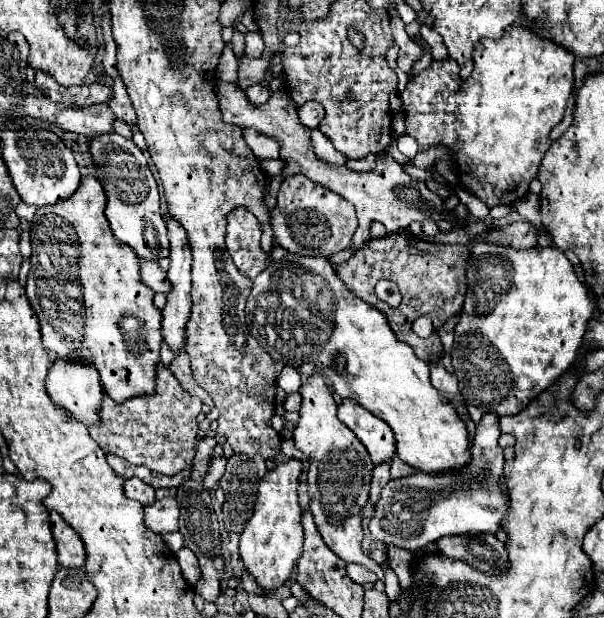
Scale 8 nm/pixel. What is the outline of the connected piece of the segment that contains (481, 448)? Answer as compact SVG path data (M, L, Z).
M486 412L482 418L496 418L496 422L482 422L476 426L472 444L472 464L440 476L430 476L426 472L416 472L412 476L390 480L368 518L368 530L374 540L386 542L388 546L398 546L410 552L426 548L428 542L436 542L448 534L462 532L498 532L500 520L508 512L508 498L498 488L502 476L504 456L498 446L500 426L498 414Z

